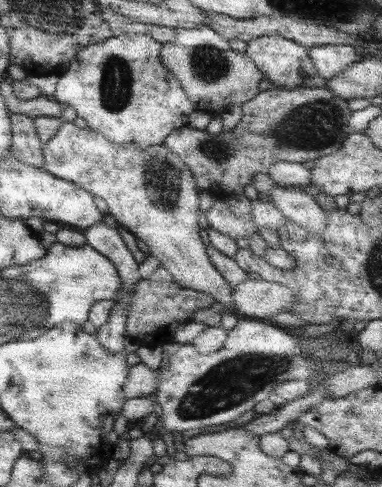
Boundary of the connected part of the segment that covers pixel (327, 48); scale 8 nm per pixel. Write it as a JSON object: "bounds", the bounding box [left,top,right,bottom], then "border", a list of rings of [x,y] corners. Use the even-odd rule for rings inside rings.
{"bounds":[309,44,362,81],"border":[[[350,44],[314,46],[309,56],[316,73],[327,81],[362,59]]]}

